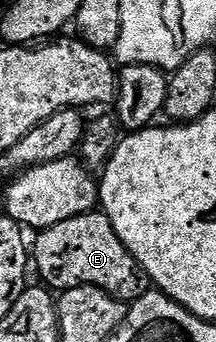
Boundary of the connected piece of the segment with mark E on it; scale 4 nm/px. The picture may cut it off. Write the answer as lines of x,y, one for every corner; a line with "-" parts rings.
94,209
85,215
71,217
67,221
59,221
59,225
51,225
40,232
37,240
31,243
31,259
37,263
37,271
41,274
40,282
58,292
69,290
70,287
98,287
122,301
132,301
150,290
151,283
137,259
119,241
111,221
100,210

